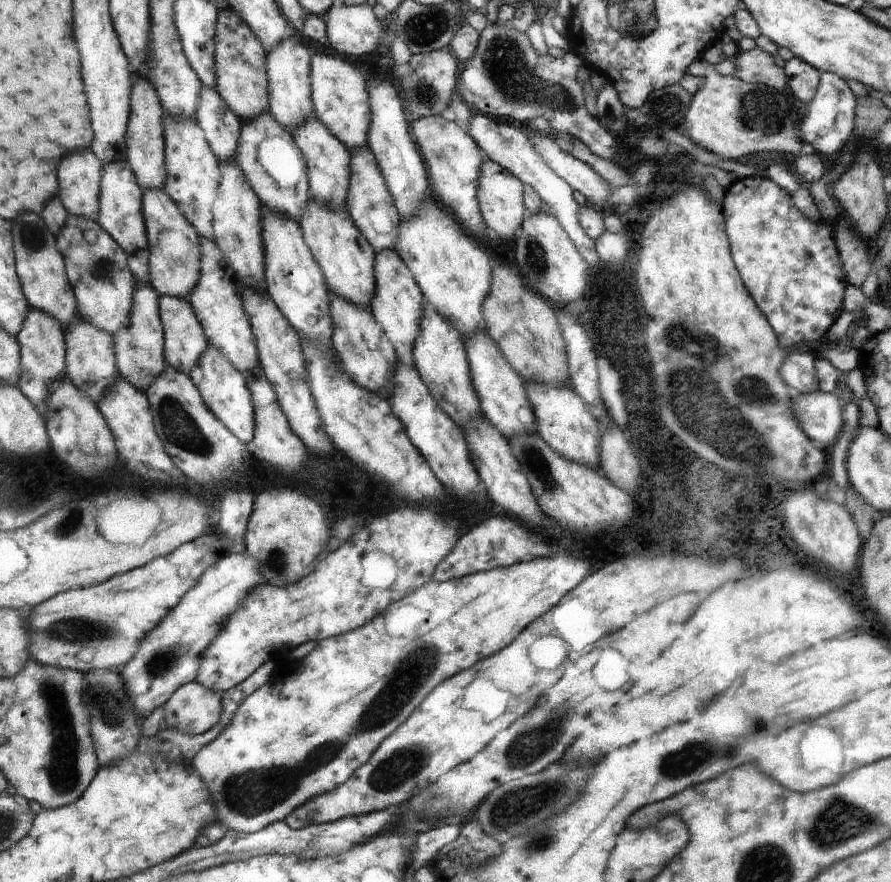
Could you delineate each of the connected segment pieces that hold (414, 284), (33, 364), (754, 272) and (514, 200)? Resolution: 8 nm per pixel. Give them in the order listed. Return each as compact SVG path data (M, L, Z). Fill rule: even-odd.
M395 249L378 251L376 279L376 296L370 302L370 310L396 348L401 362L415 365L414 348L426 314L424 292Z
M32 308L22 332L18 335L22 345L22 366L18 384L44 416L49 409L53 384L69 378L69 346L65 331L59 318L42 309Z
M767 177L738 178L725 190L721 205L734 264L752 300L778 334L781 346L788 348L802 340L820 340L840 318L846 290L846 276L838 260L836 242L830 236L832 228L826 224L828 219L810 222L792 206L792 197Z
M488 159L482 166L479 180L478 200L481 214L488 230L496 232L500 238L510 238L524 220L524 200L522 200L522 181L505 167Z

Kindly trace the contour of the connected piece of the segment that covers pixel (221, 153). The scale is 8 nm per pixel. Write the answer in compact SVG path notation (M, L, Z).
M205 85L197 120L219 158L234 161L240 148L240 120L217 87Z

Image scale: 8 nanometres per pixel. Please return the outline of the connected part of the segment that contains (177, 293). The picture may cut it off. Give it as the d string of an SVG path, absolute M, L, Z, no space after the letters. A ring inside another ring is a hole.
M164 189L145 190L145 217L152 247L150 281L162 295L188 299L202 278L203 240L197 226ZM183 249L185 254L181 254Z

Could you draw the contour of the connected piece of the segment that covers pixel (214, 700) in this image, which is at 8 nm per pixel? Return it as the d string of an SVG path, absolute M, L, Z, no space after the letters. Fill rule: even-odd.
M197 680L184 685L165 706L163 727L201 735L212 730L225 713L223 691L210 690Z

